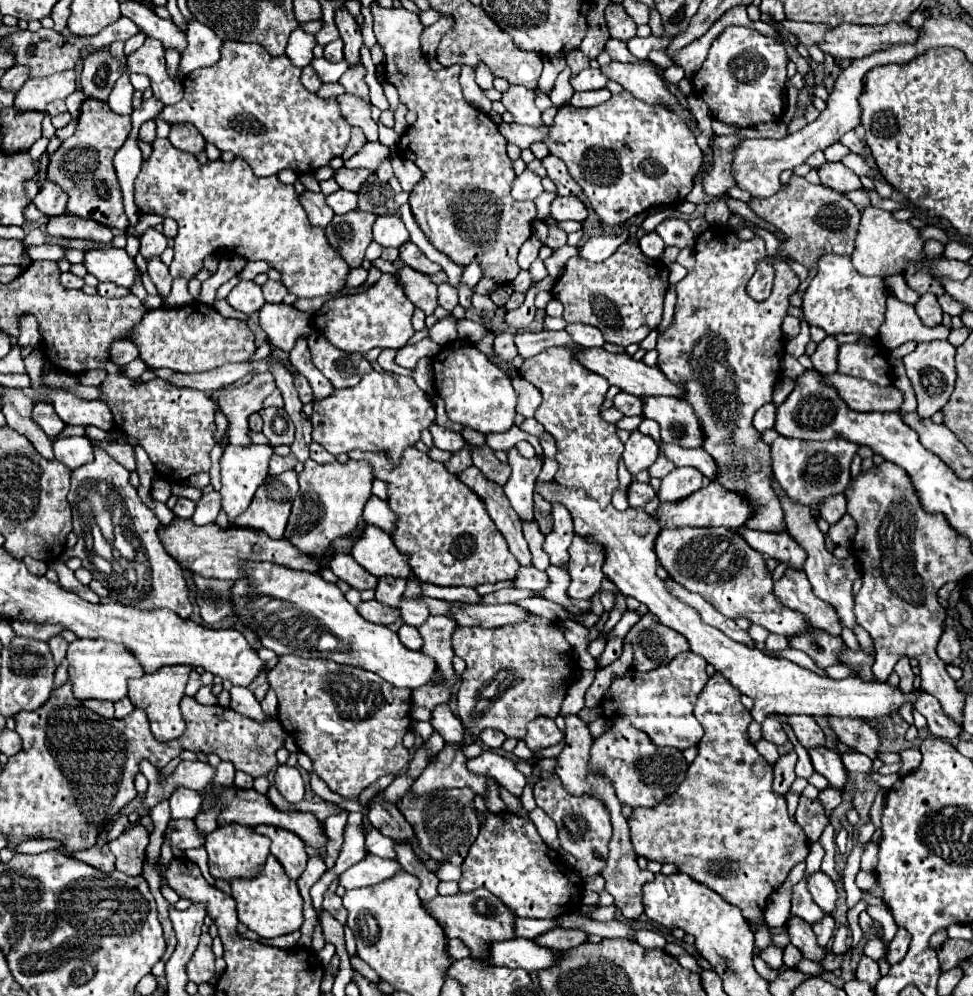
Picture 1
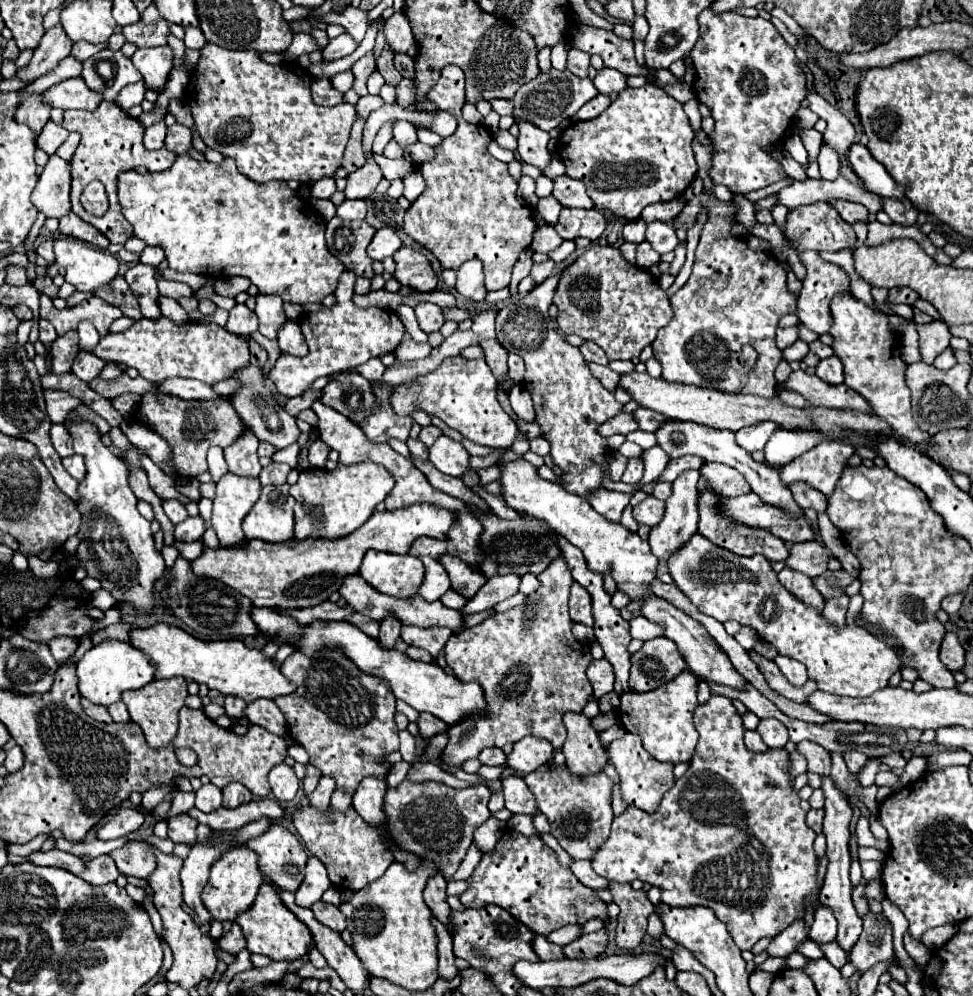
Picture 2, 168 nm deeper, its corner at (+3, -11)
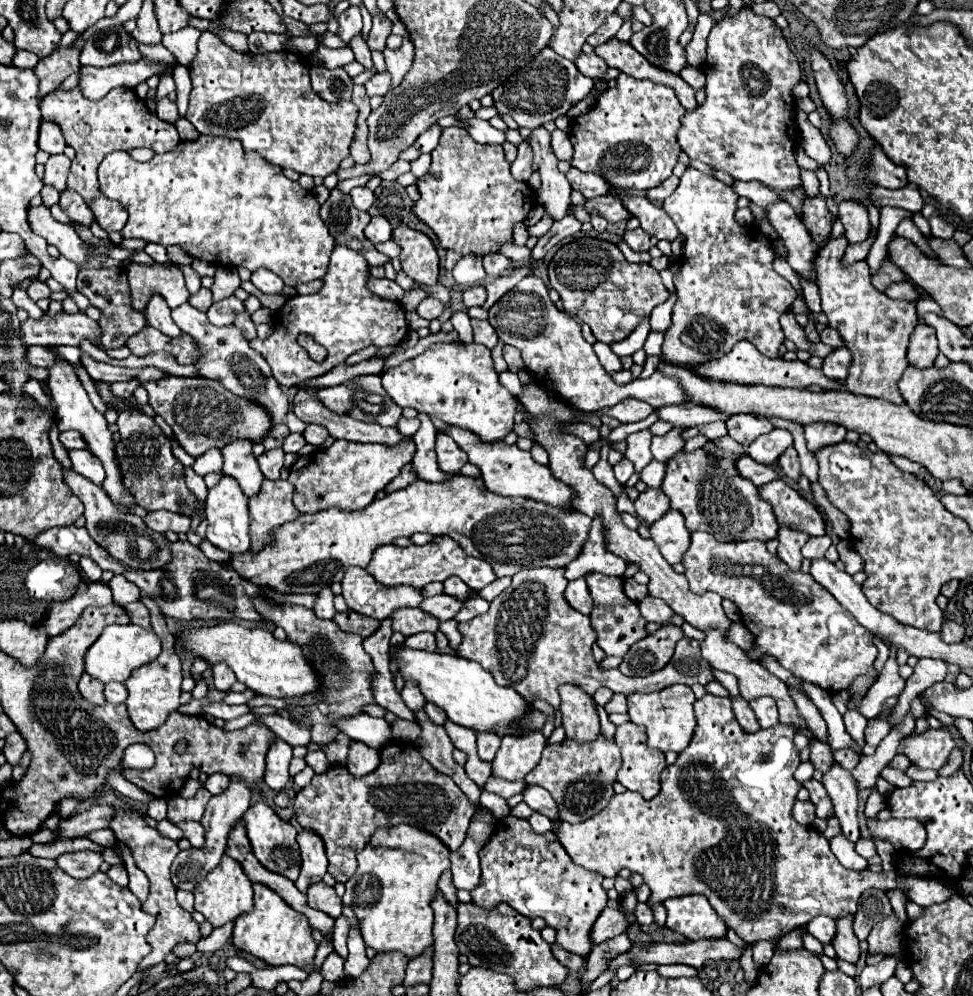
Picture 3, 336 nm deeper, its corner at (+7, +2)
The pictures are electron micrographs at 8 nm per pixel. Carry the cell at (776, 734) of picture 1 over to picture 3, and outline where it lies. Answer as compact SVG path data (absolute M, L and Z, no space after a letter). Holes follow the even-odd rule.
M761 696L757 700L751 700L749 706L753 708L753 712L757 714L757 720L761 724L761 728L771 728L775 726L779 720L777 720L777 704L773 698L769 696Z

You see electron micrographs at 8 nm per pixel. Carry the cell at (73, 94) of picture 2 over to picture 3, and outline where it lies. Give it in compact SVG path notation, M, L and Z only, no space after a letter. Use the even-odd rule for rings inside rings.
M141 58L133 64L115 64L109 68L93 68L93 66L81 66L81 82L79 88L89 100L99 100L109 92L111 88L125 86L135 88L137 84L145 82L153 74L163 74L167 70L161 62L151 62L147 58Z

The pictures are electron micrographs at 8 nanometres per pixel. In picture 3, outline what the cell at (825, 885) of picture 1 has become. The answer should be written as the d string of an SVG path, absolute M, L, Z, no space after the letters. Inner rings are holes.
M815 916L807 924L807 932L813 934L821 944L831 944L835 934L837 934L837 922L827 916Z

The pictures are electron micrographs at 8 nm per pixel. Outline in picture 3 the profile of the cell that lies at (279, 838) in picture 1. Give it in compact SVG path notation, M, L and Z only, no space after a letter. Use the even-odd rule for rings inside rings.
M257 802L253 804L245 816L243 816L243 822L245 822L245 828L247 828L247 836L249 836L249 842L251 842L251 848L257 856L257 860L271 872L275 874L281 874L285 878L289 878L291 882L297 880L299 876L299 866L301 866L301 854L299 854L299 846L297 846L297 830L281 820L275 810L271 810L265 802Z

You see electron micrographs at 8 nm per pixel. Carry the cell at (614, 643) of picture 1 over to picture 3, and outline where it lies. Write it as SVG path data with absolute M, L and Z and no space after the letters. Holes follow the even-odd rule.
M589 574L587 578L589 591L593 596L593 612L590 614L591 626L593 630L599 634L597 644L599 648L607 654L607 656L619 656L623 658L625 652L639 640L643 640L647 636L645 632L645 618L639 612L637 602L629 600L623 592L623 578L613 578L613 576L601 576L601 574Z

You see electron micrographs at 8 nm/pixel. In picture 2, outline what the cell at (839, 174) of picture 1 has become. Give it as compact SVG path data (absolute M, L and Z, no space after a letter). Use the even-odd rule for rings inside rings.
M831 201L831 205L837 209L837 213L839 213L847 223L867 221L867 217L869 217L869 211L867 211L865 205L861 205L861 203L853 203L853 201Z

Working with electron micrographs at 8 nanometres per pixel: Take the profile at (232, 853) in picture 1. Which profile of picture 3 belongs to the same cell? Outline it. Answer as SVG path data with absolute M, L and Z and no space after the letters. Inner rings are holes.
M223 856L221 864L211 870L205 880L201 880L195 890L195 910L201 912L207 922L211 922L213 928L219 928L227 922L235 922L241 914L247 914L253 910L253 888L251 888L251 882L249 878L245 876L243 868L239 868L239 864L229 858L229 856Z

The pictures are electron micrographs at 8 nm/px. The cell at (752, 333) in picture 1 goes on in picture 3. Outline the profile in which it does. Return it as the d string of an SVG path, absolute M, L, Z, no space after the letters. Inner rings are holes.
M689 166L687 172L681 176L677 190L663 200L665 212L685 236L685 250L681 254L679 270L675 274L677 302L673 306L673 326L665 332L661 352L661 358L669 364L703 364L723 356L741 340L749 340L761 354L777 358L779 346L785 340L783 330L779 326L779 316L791 308L793 300L797 298L797 292L785 278L781 278L773 270L773 242L757 226L739 226L735 222L733 216L737 210L737 198L739 196L727 184Z

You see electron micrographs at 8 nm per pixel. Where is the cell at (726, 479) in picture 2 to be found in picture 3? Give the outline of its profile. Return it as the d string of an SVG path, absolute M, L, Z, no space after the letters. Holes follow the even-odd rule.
M743 456L743 458L737 460L737 470L741 472L741 476L749 478L755 486L765 486L765 484L769 484L769 482L779 478L775 468L771 468L767 464L759 464L749 456Z

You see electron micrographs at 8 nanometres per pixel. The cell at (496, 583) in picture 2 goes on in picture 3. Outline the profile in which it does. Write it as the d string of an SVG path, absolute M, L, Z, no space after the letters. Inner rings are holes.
M439 594L439 596L433 596L433 598L425 598L419 608L427 614L431 614L433 618L437 618L439 622L445 622L445 620L451 620L459 608L461 608L461 600L453 598L453 596L447 596L447 594Z

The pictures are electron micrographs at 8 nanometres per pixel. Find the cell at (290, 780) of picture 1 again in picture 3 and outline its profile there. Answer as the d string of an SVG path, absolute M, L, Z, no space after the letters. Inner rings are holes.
M279 736L273 738L267 756L265 756L265 784L271 790L283 790L287 786L287 782L291 780L289 776L289 760L293 758L291 754L291 746L281 740Z

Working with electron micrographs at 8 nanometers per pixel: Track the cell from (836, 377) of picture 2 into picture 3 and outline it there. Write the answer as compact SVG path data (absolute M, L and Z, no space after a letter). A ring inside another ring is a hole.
M837 348L833 354L829 354L825 360L823 360L823 374L831 380L845 380L847 378L847 370L849 370L849 364L851 364L851 356L849 356L849 350L847 348Z

